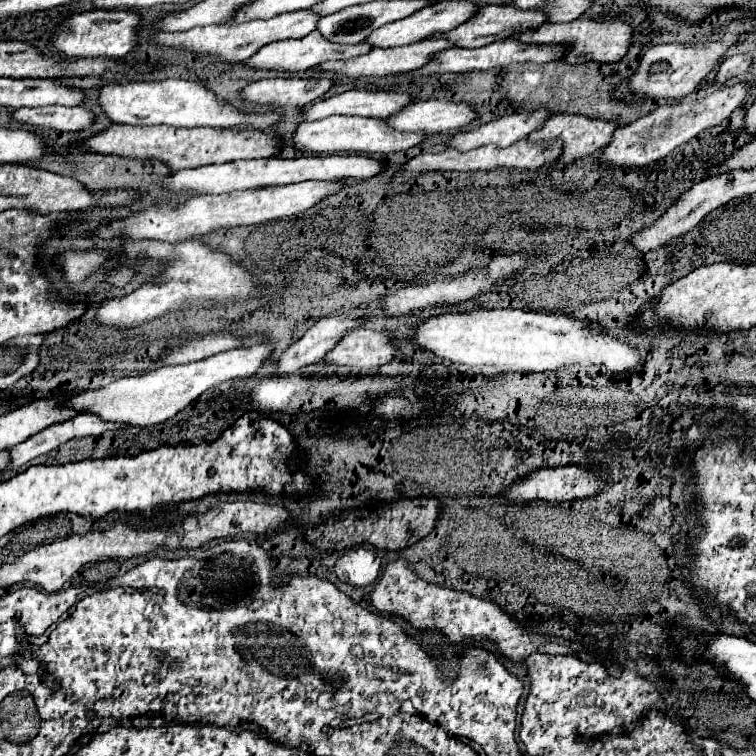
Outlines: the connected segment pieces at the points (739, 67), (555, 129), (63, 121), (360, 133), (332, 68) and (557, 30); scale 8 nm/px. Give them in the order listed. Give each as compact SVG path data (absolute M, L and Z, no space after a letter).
M737 54L737 56L725 58L725 60L721 62L717 80L719 80L719 82L725 82L725 80L731 78L731 76L741 76L743 72L747 72L749 66L751 66L751 58L749 58L747 54Z
M555 114L545 122L545 126L529 136L529 140L537 138L561 138L565 142L565 154L557 160L557 166L563 168L573 160L593 154L595 150L607 146L613 138L613 132L619 128L615 120L599 120L587 116L571 116L571 114Z
M41 106L41 108L19 108L13 118L17 122L35 126L35 128L53 128L59 132L79 132L91 128L95 114L83 106Z
M329 116L315 122L303 122L295 134L295 148L299 152L335 154L335 152L359 152L359 154L389 154L409 150L429 140L427 132L399 132L391 128L383 118L363 116Z
M429 38L429 40L421 40L415 44L407 44L407 46L397 46L397 48L373 48L369 54L365 56L357 56L351 60L337 60L337 62L325 62L321 66L317 66L317 74L343 74L343 76L387 76L387 74L403 74L403 72L413 72L423 68L437 52L453 48L455 44L447 38Z
M577 18L569 24L545 24L537 30L529 30L523 34L515 34L513 38L523 40L523 42L569 42L569 54L563 58L565 64L581 64L581 62L619 62L631 46L633 40L633 28L627 22L615 20L615 22L593 22L593 20L585 20L585 18Z

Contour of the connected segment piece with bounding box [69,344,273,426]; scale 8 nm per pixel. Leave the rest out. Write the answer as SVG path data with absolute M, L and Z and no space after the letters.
M259 344L251 348L235 348L199 362L185 366L163 366L141 378L119 378L101 390L89 390L89 394L79 394L69 400L69 406L97 414L105 420L115 420L131 426L153 426L173 418L179 410L189 406L205 390L231 378L249 378L259 372L259 366L273 356L273 344Z

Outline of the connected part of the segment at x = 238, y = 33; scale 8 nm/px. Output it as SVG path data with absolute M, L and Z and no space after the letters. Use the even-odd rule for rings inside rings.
M295 10L295 12L283 12L269 20L251 20L243 24L219 24L219 26L203 26L203 28L191 28L187 32L159 32L153 36L153 42L165 48L185 48L203 56L217 56L227 62L241 62L251 58L261 46L277 40L287 38L305 38L309 32L317 28L319 14L313 10Z

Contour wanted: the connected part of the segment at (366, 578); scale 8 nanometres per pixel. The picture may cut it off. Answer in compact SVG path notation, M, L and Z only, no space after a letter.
M351 548L335 562L335 574L341 582L351 586L371 586L379 576L381 560L373 550Z

